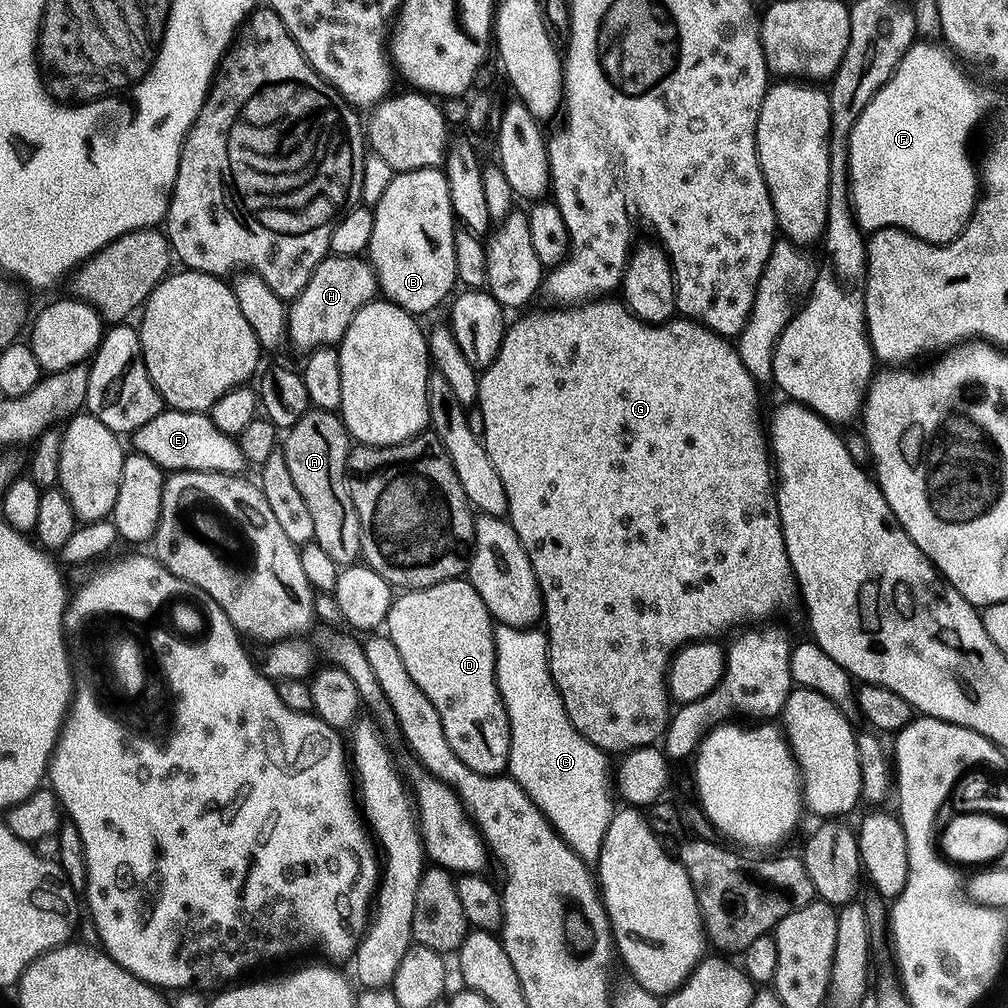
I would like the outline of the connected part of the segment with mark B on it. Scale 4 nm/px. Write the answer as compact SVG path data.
M419 168L393 175L382 198L373 207L372 221L374 230L370 234L366 256L376 272L379 291L393 304L412 315L422 316L422 313L436 307L457 283L454 240L458 228L445 171L440 168Z

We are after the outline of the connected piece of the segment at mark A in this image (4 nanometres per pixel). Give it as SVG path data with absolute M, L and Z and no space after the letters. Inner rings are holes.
M309 407L306 414L302 414L302 418L298 418L298 422L294 422L294 426L287 429L282 436L282 451L286 458L286 466L290 469L290 474L294 478L295 484L298 485L298 490L302 494L302 499L306 501L306 507L310 510L311 517L314 518L314 534L315 541L333 559L335 564L347 566L355 564L361 559L360 554L360 523L358 522L358 514L354 510L354 502L350 498L350 490L348 489L348 454L350 451L350 437L348 429L344 426L344 421L340 419L336 412L327 412L321 408Z

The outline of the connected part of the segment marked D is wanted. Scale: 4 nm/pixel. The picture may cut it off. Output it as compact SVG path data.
M467 579L438 582L429 588L404 590L393 599L392 609L388 611L386 634L398 646L402 663L418 682L426 698L434 702L438 718L442 718L442 728L446 730L446 740L450 748L466 766L483 776L501 775L508 767L510 754L510 722L508 708L502 702L496 685L496 638L494 621L486 610L486 602L474 590Z

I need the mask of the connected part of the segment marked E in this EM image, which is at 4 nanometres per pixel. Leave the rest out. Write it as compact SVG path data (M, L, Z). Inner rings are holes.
M177 408L162 410L146 426L134 434L135 451L141 452L150 462L163 468L165 473L174 472L224 472L227 476L243 473L246 461L240 449L239 439L228 436L214 426L208 412L183 412Z

